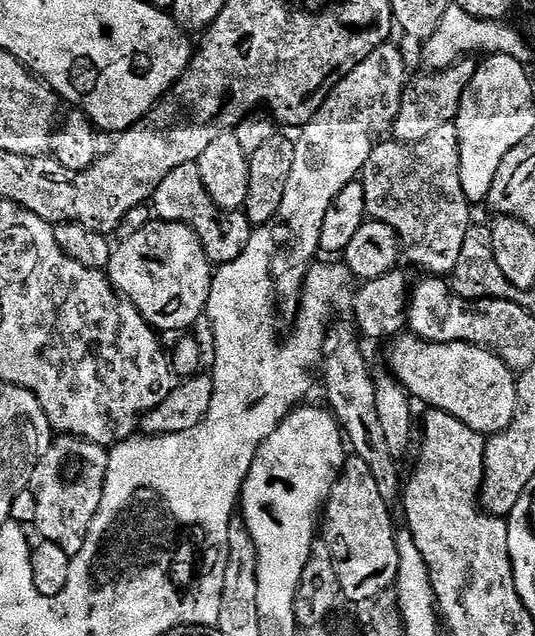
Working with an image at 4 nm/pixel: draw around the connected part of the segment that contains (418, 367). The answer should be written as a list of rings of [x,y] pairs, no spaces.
[[[410,333],[400,334],[390,347],[391,356],[387,359],[388,365],[391,366],[390,374],[403,386],[412,400],[419,402],[420,399],[421,402],[428,403],[428,408],[457,417],[457,421],[469,425],[469,429],[484,437],[498,435],[513,421],[517,402],[517,375],[492,351],[474,347],[471,343],[427,343]]]

